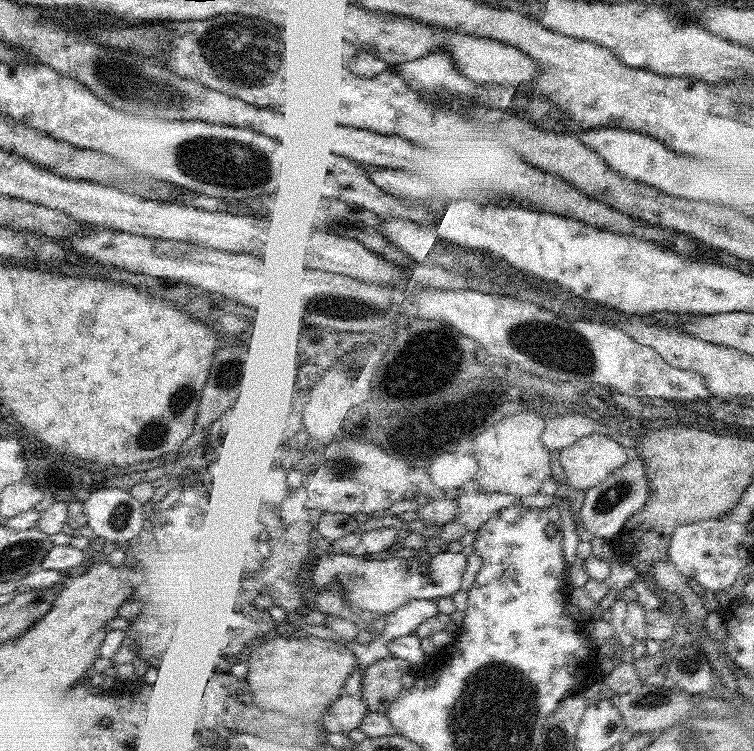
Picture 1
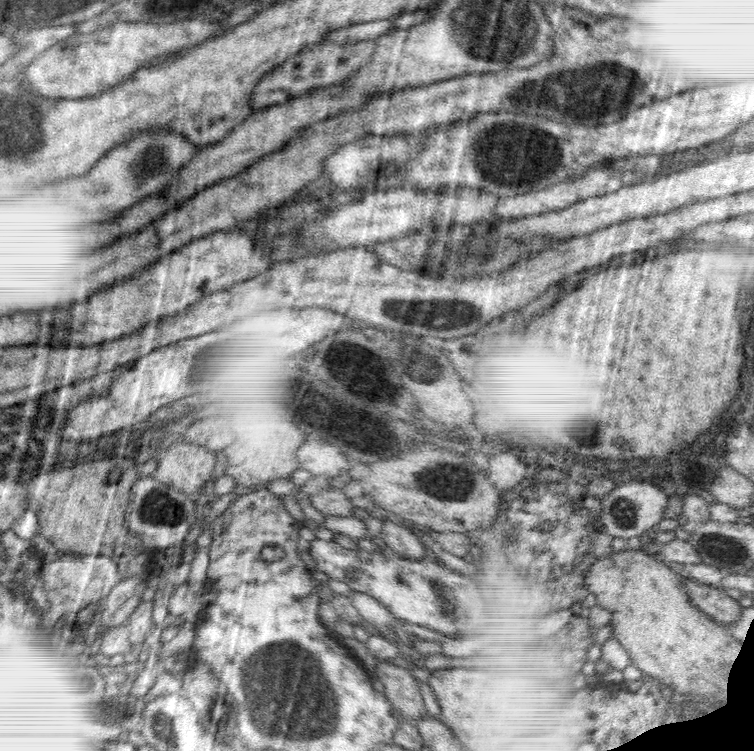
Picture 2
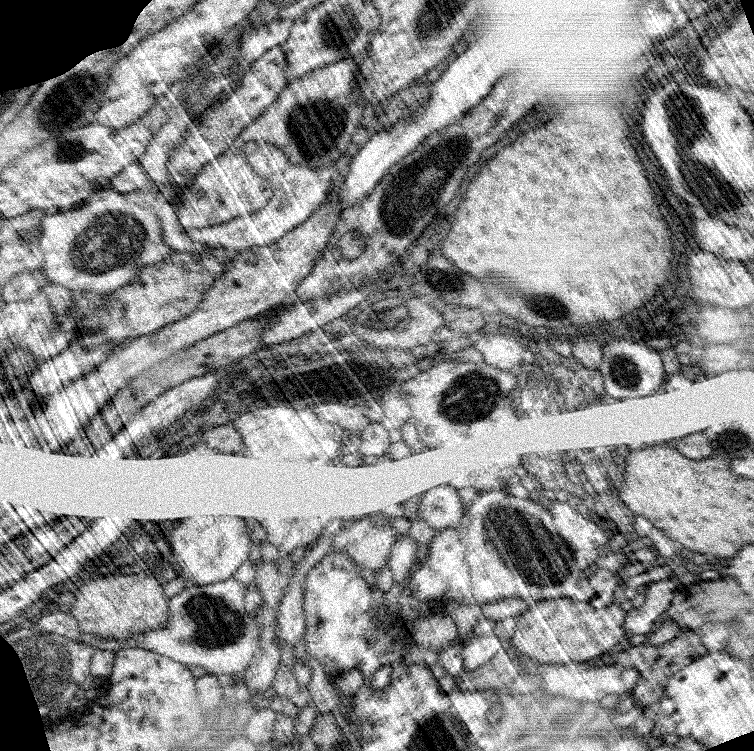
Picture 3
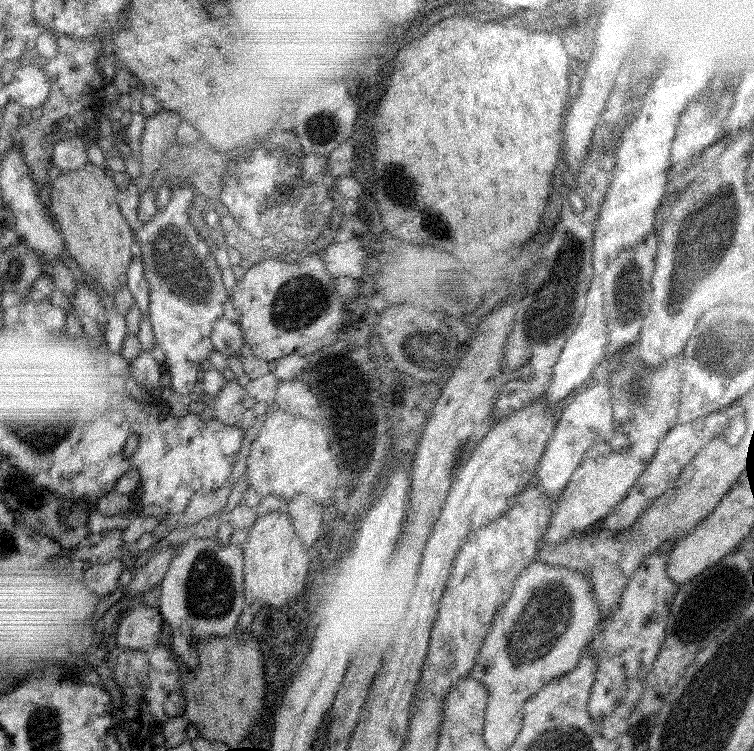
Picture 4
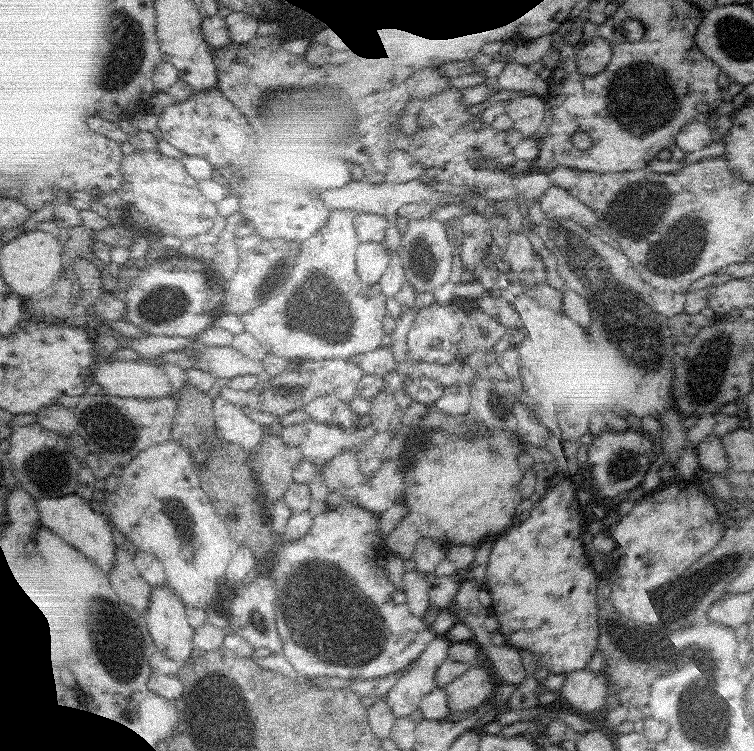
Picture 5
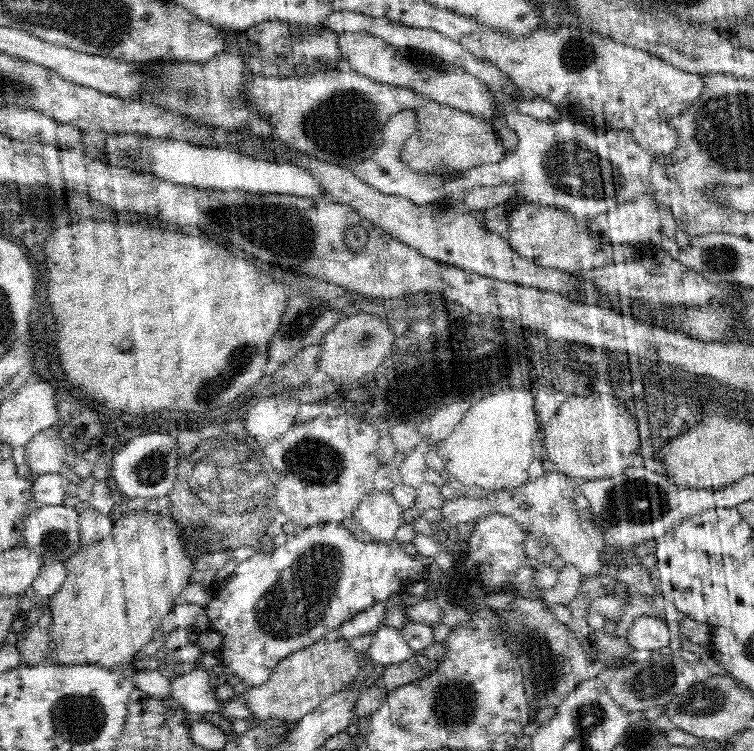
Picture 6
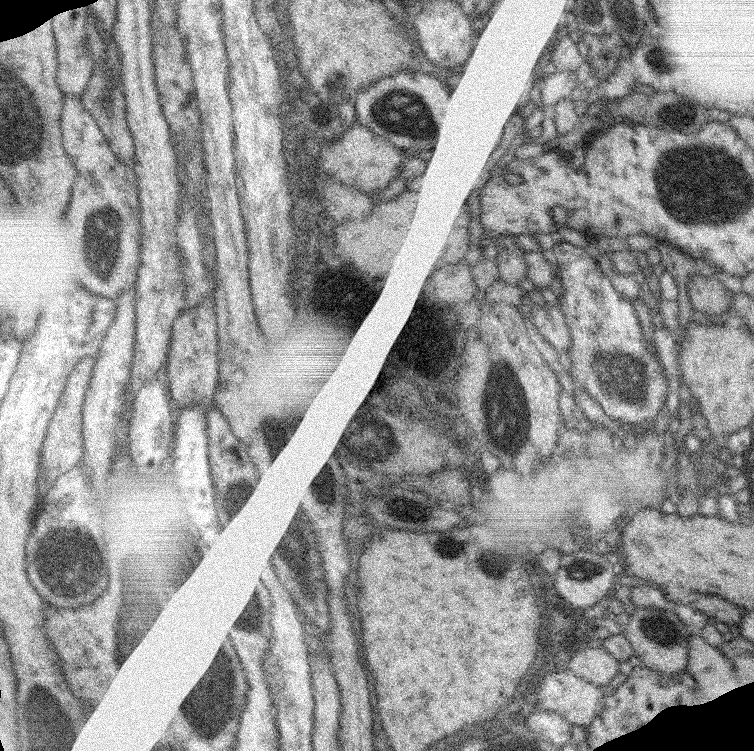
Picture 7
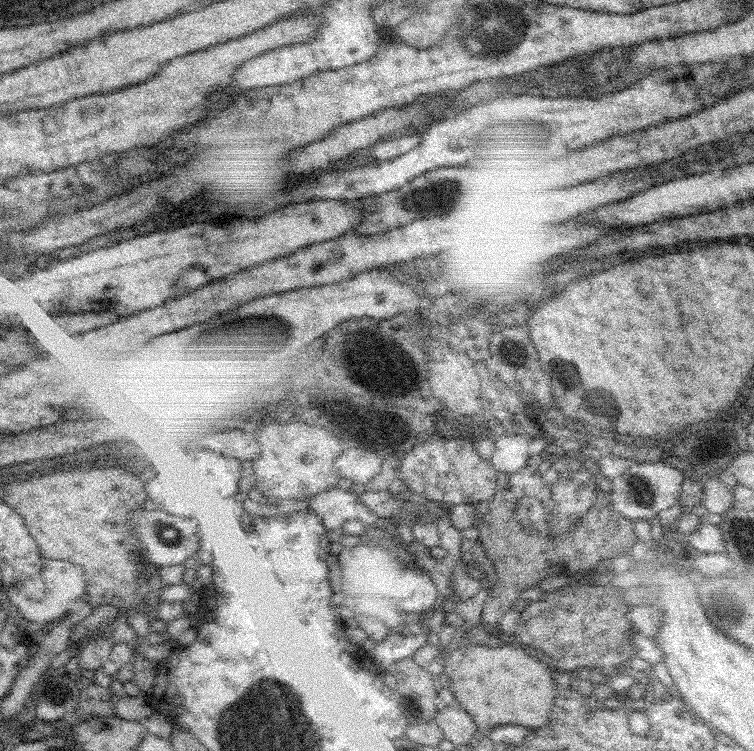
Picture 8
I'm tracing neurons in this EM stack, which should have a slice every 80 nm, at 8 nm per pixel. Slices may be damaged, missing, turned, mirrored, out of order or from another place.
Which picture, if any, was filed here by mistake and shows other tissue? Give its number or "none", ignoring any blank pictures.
5

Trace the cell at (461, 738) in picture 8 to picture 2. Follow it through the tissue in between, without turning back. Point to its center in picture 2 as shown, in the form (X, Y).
(438, 739)

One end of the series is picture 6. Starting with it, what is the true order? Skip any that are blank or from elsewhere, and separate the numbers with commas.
6, 3, 4, 7, 2, 1, 8

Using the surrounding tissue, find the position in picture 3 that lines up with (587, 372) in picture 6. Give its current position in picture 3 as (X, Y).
(172, 424)

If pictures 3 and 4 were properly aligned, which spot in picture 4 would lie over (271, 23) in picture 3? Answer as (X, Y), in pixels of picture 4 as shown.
(750, 415)

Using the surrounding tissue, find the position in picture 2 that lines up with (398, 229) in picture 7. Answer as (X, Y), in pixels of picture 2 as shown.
(255, 449)

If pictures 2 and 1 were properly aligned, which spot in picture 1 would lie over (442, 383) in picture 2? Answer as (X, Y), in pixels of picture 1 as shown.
(337, 385)

